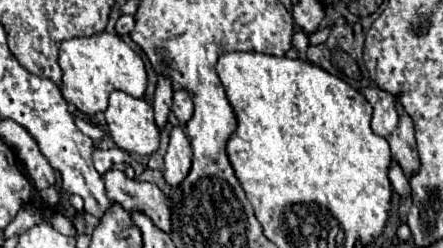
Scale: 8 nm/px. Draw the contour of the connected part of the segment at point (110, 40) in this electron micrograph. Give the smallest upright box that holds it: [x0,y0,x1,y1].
[59,32,147,116]

